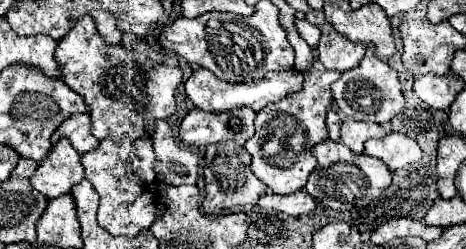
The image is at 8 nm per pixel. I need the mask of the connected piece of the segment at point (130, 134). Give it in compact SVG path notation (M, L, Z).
M82 16L76 26L58 42L56 50L56 62L62 70L62 80L72 88L76 94L80 94L90 108L90 118L92 118L92 134L98 140L112 138L112 136L124 136L130 142L138 138L150 138L152 136L152 126L156 120L166 120L174 108L176 108L176 86L182 80L182 72L178 66L162 66L158 62L152 62L146 54L142 54L142 38L136 38L136 54L122 44L110 44L102 40L98 34L96 22L92 16Z

